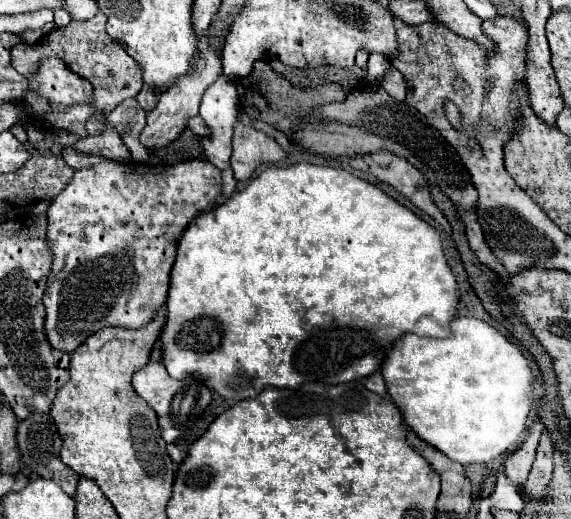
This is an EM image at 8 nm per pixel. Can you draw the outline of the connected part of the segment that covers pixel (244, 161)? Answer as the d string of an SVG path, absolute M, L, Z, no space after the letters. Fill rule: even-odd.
M242 123L234 125L230 167L234 171L236 181L248 181L258 165L276 163L284 157L284 149L266 133Z

